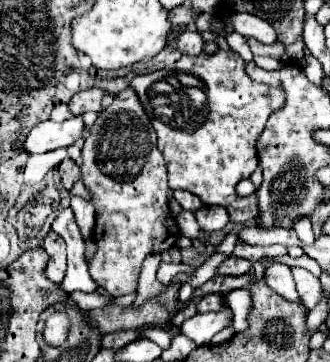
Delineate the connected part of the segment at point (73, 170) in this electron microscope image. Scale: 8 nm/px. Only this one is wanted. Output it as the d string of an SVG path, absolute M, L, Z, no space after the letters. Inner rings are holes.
M66 157L60 165L58 165L58 171L60 171L60 177L62 177L62 185L70 191L72 185L80 179L80 167L70 159Z

